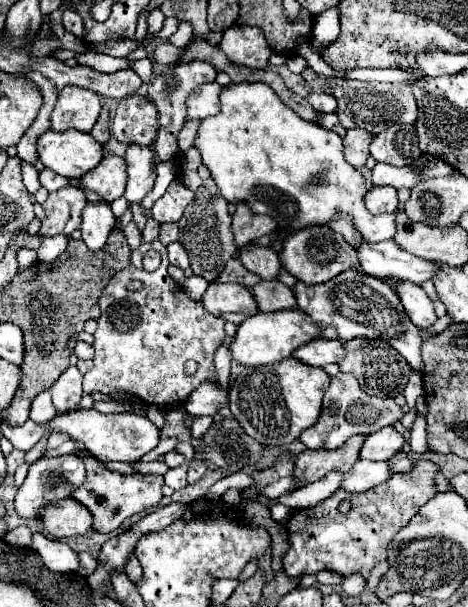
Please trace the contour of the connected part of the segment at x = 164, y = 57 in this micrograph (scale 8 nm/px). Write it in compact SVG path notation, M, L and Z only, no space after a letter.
M162 43L162 45L158 45L158 47L154 49L154 53L152 53L152 59L154 59L156 63L170 65L170 63L174 63L174 61L180 61L186 49L188 49L188 47L182 47L182 49L178 49L178 47L172 47L172 45L166 45L166 47L164 47L164 43Z

